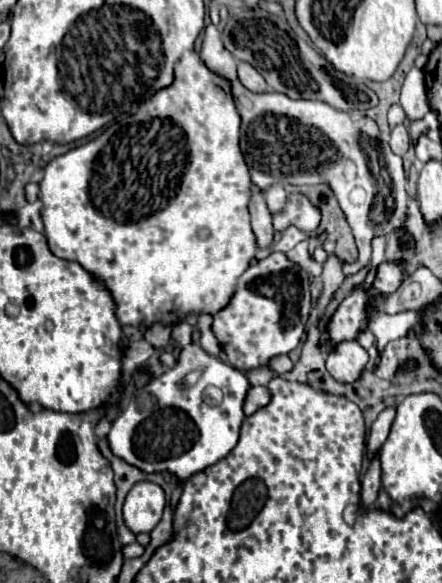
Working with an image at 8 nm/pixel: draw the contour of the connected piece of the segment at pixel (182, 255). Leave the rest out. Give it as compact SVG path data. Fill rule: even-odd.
M191 51L183 55L175 63L175 79L169 87L159 89L151 99L143 101L137 109L135 115L129 117L129 123L115 123L107 127L101 135L95 139L87 141L85 145L79 145L59 157L53 157L47 167L43 181L39 183L41 187L41 201L43 201L43 225L45 225L45 237L49 243L49 249L65 259L65 261L77 261L83 269L87 269L97 281L103 283L103 287L111 293L117 309L115 317L121 325L133 325L133 327L149 327L153 323L163 323L163 325L177 325L181 323L187 315L195 313L209 313L215 315L219 313L233 297L237 289L239 277L245 273L253 257L257 255L257 239L251 231L249 225L249 211L247 203L251 197L251 177L245 165L245 159L239 149L239 113L231 95L231 85L227 79L219 77L217 73L209 71L205 63L199 59L197 51Z

